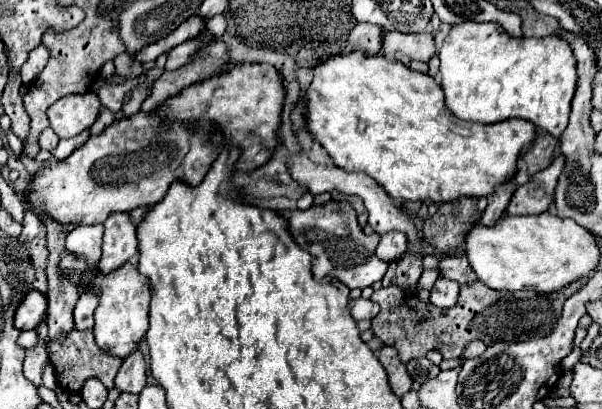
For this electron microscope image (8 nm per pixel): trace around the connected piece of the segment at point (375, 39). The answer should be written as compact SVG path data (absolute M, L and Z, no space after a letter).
M357 23L349 33L347 43L353 51L363 51L365 55L377 55L381 49L381 39L383 39L381 27L371 23Z

